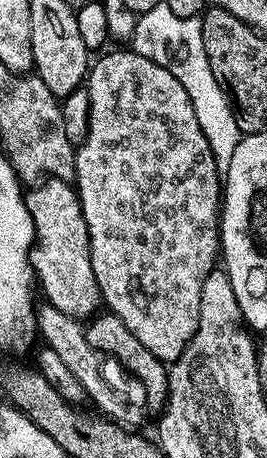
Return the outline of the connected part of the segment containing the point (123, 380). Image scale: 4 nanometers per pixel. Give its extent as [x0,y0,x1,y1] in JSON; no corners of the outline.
[37,302,149,429]

